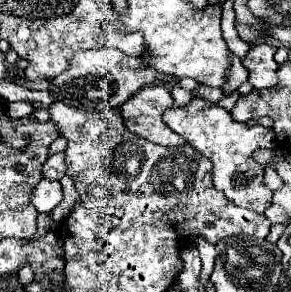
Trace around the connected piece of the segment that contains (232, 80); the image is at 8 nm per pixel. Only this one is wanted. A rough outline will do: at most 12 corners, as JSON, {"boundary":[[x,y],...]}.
{"boundary":[[230,54],[232,66],[226,74],[224,94],[236,92],[248,80],[240,58]]}

